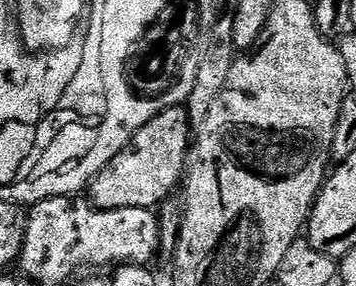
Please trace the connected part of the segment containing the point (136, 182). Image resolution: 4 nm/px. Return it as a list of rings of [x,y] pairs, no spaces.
[[[186,106],[167,107],[164,111],[159,111],[150,119],[144,127],[137,129],[135,136],[101,169],[91,178],[89,184],[89,198],[91,204],[105,209],[133,209],[134,207],[158,208],[172,198],[171,194],[176,194],[181,180],[189,166],[189,152],[193,147],[193,128],[191,118],[187,116]]]

